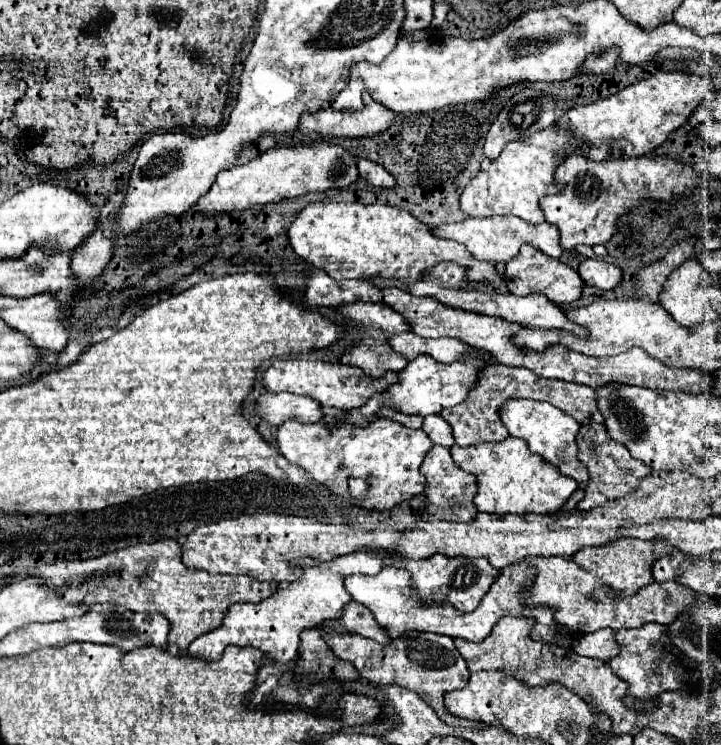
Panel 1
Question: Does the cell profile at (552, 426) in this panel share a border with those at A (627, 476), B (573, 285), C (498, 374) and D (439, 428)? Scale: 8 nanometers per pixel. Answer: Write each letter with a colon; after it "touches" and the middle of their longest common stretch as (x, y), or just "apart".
A: touches (578, 450)
B: apart
C: touches (537, 400)
D: apart

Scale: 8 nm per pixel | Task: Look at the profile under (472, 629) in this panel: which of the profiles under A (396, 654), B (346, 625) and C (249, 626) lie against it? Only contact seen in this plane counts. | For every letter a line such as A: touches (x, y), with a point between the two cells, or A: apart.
A: touches (423, 631)
B: touches (372, 616)
C: touches (357, 573)

